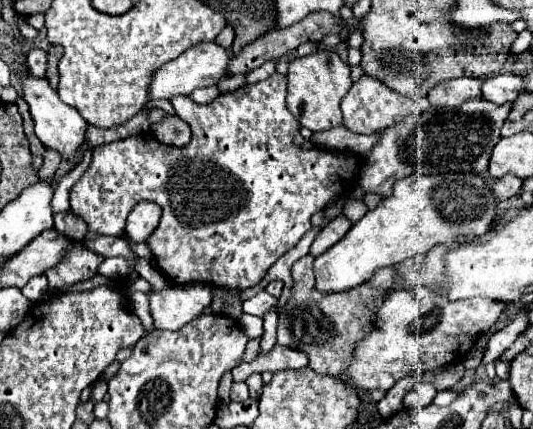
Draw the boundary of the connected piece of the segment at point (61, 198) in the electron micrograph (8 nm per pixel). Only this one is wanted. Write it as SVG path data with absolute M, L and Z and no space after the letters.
M91 148L83 152L83 158L75 164L73 170L69 170L57 184L55 188L55 196L53 196L53 212L67 212L69 210L69 192L73 188L73 184L83 176L83 172L89 168L91 164Z

